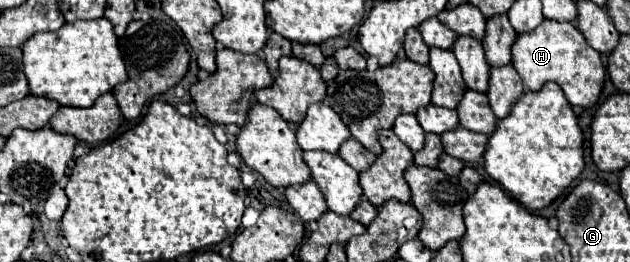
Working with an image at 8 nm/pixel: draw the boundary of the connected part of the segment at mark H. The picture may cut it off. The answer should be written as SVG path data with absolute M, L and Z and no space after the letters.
M543 20L533 32L519 34L513 48L513 66L527 90L537 92L545 82L557 82L573 106L591 108L597 104L605 84L605 64L601 54L593 50L585 36L571 22Z

